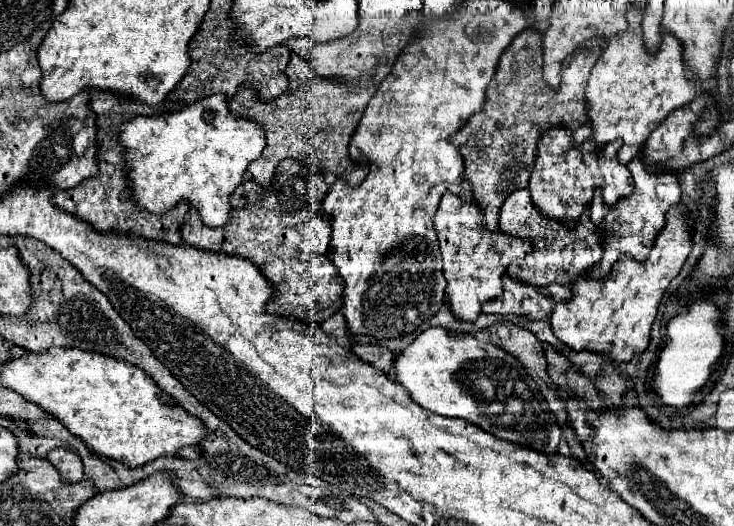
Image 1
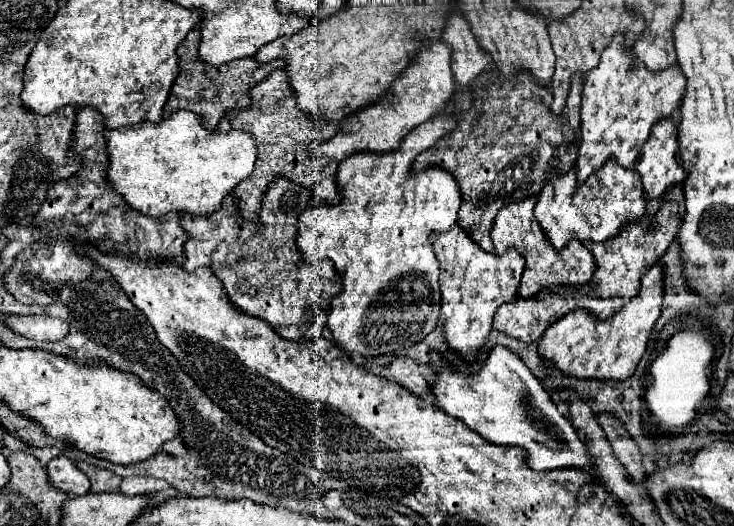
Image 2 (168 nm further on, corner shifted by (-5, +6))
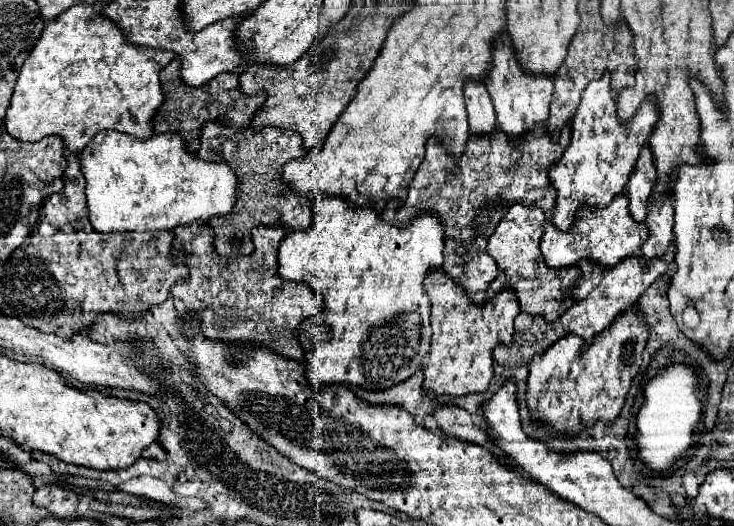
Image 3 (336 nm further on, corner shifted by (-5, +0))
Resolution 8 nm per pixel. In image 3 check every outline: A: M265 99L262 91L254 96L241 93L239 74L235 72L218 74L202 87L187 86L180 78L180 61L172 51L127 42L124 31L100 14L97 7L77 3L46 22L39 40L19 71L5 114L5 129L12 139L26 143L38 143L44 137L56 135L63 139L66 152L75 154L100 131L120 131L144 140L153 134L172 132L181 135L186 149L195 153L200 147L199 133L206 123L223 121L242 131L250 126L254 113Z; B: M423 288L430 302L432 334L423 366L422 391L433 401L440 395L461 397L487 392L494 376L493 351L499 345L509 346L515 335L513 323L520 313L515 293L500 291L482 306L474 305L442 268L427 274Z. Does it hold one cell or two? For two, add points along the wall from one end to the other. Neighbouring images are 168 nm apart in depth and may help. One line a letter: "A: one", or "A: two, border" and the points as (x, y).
A: two, border (175, 59), (173, 58), (159, 72), (163, 99), (151, 119), (151, 131), (153, 133)
B: one

